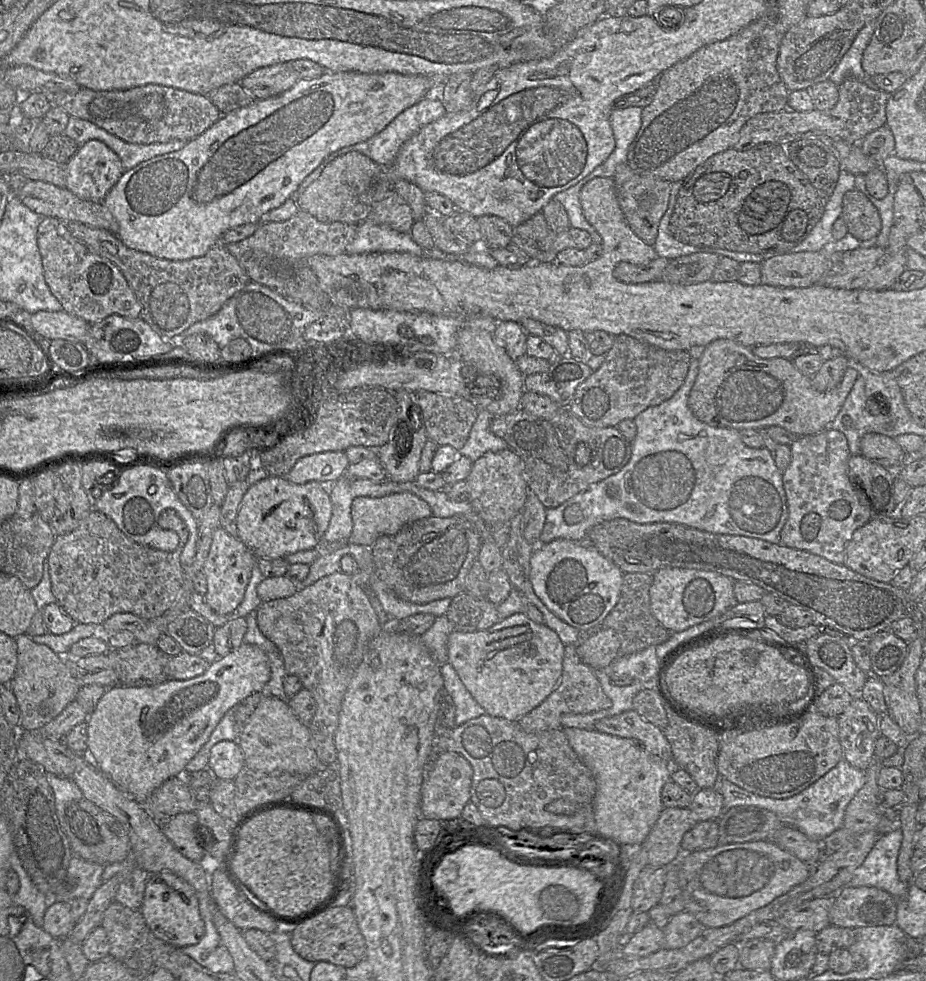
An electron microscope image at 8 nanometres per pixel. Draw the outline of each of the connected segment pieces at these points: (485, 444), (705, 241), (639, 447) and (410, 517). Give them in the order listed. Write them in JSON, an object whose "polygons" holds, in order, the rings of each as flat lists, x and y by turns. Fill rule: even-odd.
{"polygons":[[[479,408,476,420,471,427,464,446,458,450,458,455,467,457,472,463,484,453,508,449,507,443,494,435,490,429,493,415,484,408]],[[759,144,748,150,733,147,699,165,683,181,670,218,669,230,684,244,760,254,763,260,792,252,823,216,824,200,779,144]],[[691,359,685,380,674,395,658,405,647,408,633,419,636,436,631,442,631,457,619,472,589,485,555,508,546,508,546,520,538,538,538,545,556,539,581,541,597,524,616,518,640,524,679,523,710,533,757,538,773,544,781,543,780,532,787,520,788,508,782,473,775,464,773,453,766,447,746,446,737,429,708,425,693,414,689,407,689,395,698,370,699,361],[609,485,618,488,616,498,606,495,606,487],[573,505,581,509,583,520,567,524,564,521,564,511]],[[409,492,393,493,380,498,357,497,351,505,353,528,348,540,322,543,321,539,321,543,314,549,318,549,320,555,332,553,347,543,372,546,379,536,396,534,404,525,431,515,429,505]]]}

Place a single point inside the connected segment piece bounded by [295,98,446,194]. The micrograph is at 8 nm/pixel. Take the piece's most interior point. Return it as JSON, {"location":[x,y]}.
{"location":[382,148]}

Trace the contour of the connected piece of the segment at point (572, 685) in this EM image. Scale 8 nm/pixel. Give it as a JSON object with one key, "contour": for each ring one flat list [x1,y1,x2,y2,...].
{"contour":[[565,645,562,674,558,686,537,707,517,720,527,733,538,733,551,729,561,729,561,717,566,714,587,714,611,706,595,675,595,670,580,660,575,645]]}

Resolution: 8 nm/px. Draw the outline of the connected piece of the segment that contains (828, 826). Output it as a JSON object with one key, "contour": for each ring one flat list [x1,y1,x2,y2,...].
{"contour":[[844,758,838,764,800,793,784,799,759,796,748,792,725,778,720,778,717,791,722,795,724,808,734,806,757,806,775,813,785,825,793,826,808,838,822,842,824,838,843,827,847,805,863,787,865,771,850,765]]}

